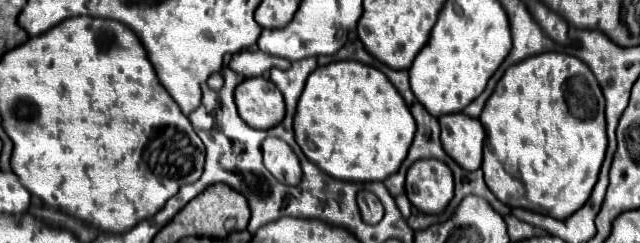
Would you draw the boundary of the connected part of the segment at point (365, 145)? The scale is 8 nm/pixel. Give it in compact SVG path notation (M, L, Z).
M354 60L316 68L298 100L294 134L306 158L332 178L382 182L404 162L416 124L390 80L372 66Z

